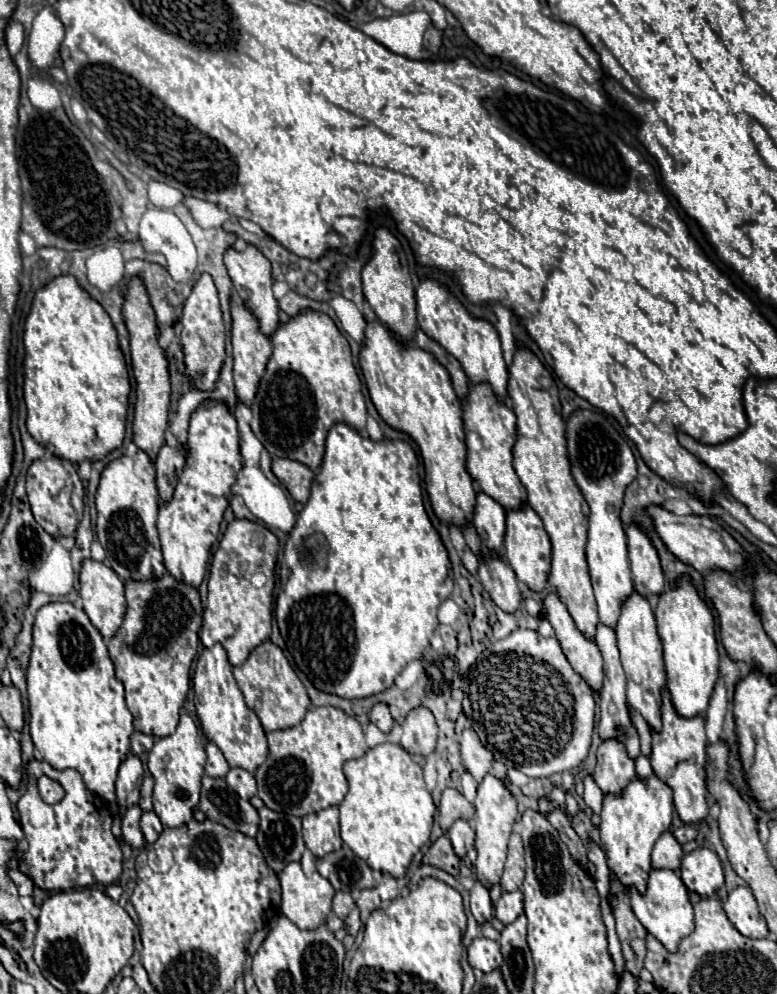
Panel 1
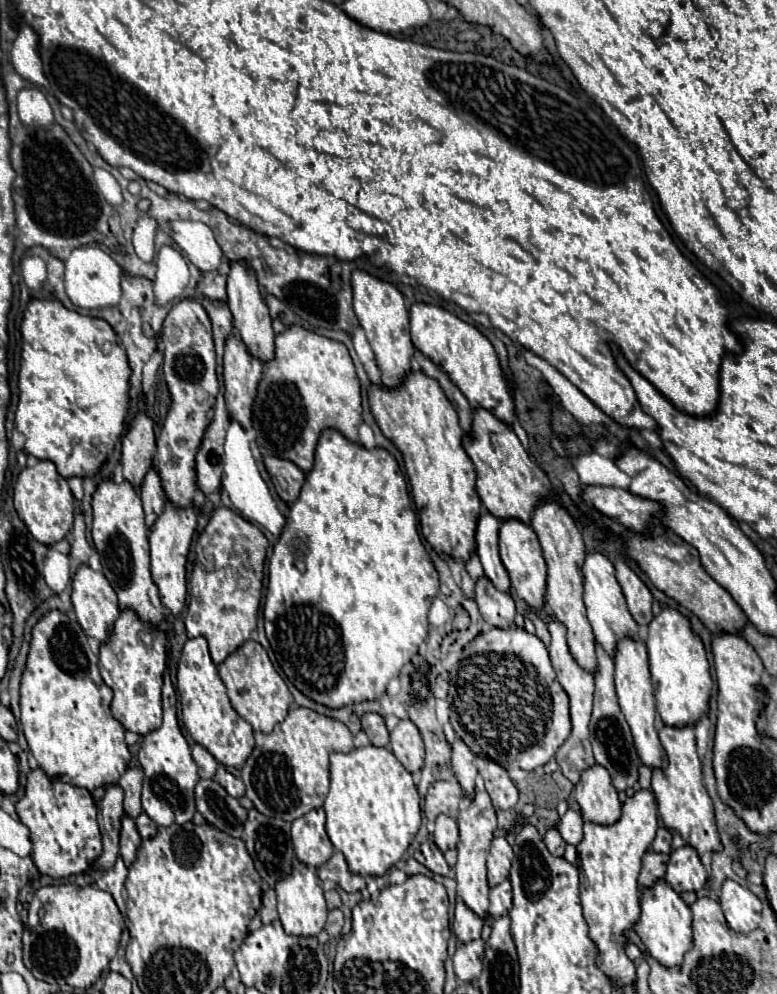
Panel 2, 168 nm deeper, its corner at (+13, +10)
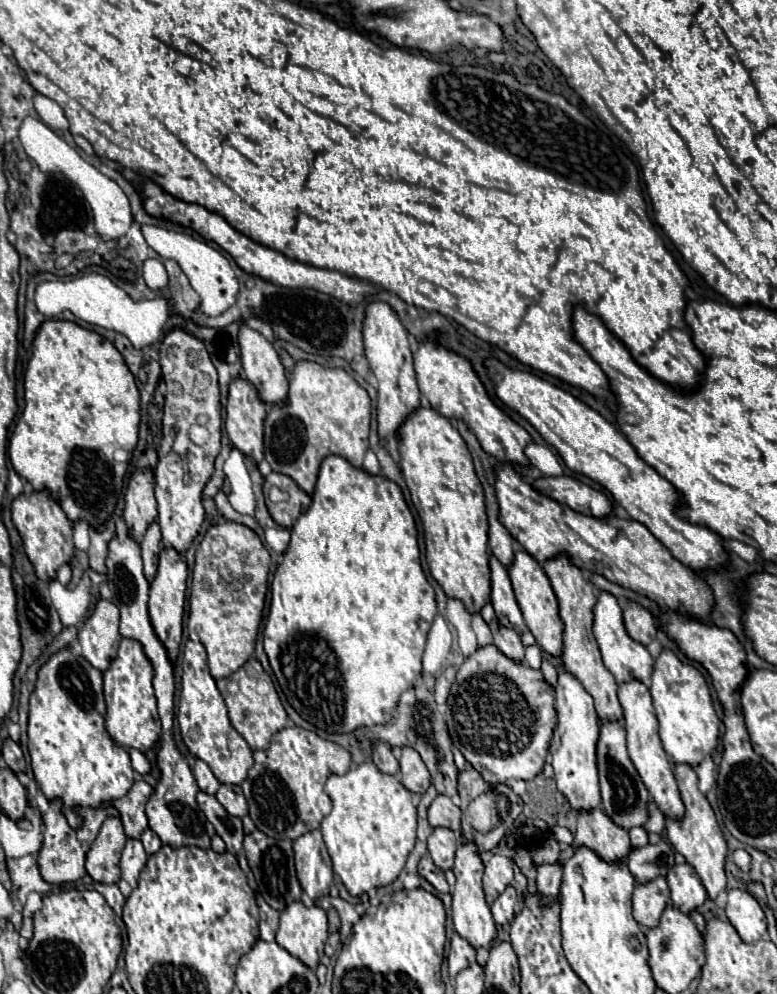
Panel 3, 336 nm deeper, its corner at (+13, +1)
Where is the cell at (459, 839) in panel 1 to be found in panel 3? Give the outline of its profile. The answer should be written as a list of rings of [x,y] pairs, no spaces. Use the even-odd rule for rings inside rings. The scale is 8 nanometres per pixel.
[[[435,827],[433,833],[429,835],[429,841],[427,841],[427,849],[429,849],[429,855],[433,859],[433,863],[447,871],[453,867],[453,857],[455,857],[455,847],[457,847],[457,841],[455,841],[455,835],[451,829],[447,827]]]

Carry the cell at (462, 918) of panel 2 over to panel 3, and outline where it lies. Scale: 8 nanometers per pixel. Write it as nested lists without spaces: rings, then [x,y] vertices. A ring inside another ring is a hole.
[[[453,933],[447,961],[449,961],[449,975],[455,977],[461,969],[475,963],[475,947],[471,947],[471,943],[467,943],[467,939],[463,939],[459,933]]]

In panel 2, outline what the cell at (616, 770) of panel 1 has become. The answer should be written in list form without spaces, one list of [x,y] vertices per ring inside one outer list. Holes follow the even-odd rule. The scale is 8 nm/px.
[[[595,764],[583,772],[583,778],[575,786],[575,800],[579,804],[583,822],[611,826],[621,816],[621,802],[611,786],[611,778],[603,766]]]

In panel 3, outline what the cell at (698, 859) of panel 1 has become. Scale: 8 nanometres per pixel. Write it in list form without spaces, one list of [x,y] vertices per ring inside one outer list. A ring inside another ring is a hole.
[[[689,863],[673,865],[671,871],[667,873],[667,885],[671,891],[673,905],[677,909],[681,909],[683,913],[689,913],[689,911],[701,907],[703,901],[707,899],[705,887]]]

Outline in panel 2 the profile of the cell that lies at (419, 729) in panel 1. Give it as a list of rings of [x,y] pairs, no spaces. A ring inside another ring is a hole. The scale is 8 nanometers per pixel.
[[[401,720],[399,726],[391,732],[391,750],[407,772],[413,774],[423,768],[425,762],[423,738],[419,738],[419,730],[415,730],[413,722]]]

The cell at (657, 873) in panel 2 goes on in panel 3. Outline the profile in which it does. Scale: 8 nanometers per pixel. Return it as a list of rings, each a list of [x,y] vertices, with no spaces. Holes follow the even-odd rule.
[[[651,879],[651,883],[637,883],[633,891],[633,917],[643,927],[655,927],[669,901],[669,887],[665,879]]]

